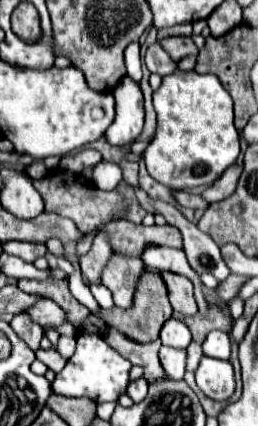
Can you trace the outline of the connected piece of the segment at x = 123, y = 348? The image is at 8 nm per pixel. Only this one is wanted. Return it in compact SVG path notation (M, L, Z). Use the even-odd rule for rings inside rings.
M108 327L104 333L106 343L118 351L124 359L128 359L132 365L138 365L144 369L144 379L148 383L160 381L162 377L166 377L160 359L158 359L158 349L160 349L160 341L154 343L146 343L146 345L138 345L134 341L130 341L128 337L124 337L122 333L118 333L114 327Z

